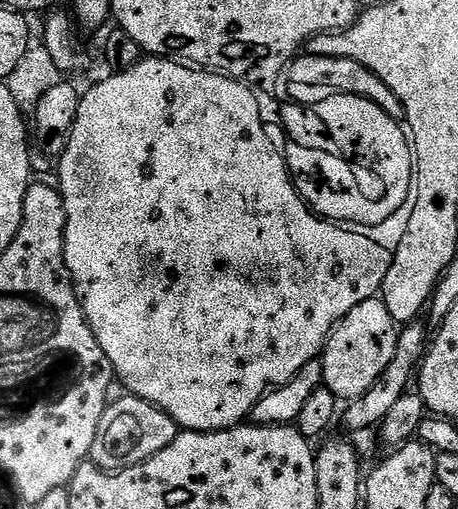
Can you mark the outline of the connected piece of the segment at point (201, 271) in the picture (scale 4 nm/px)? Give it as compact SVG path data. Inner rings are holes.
M115 27L114 33L106 40L106 64L112 71L118 72L107 80L90 88L79 99L76 122L72 126L72 134L68 146L57 157L58 180L56 187L62 194L66 211L66 233L64 234L64 262L70 271L70 281L78 294L78 301L90 323L92 334L96 334L96 342L100 342L100 350L108 358L114 368L117 383L126 387L131 396L139 396L149 404L154 404L164 414L168 414L178 423L179 429L187 432L219 432L225 428L237 428L249 417L251 410L260 402L265 392L287 384L294 375L308 362L319 359L326 339L330 337L334 327L360 302L373 300L381 293L382 284L388 278L388 270L392 266L397 246L390 240L368 240L366 230L358 226L366 226L372 222L382 222L390 212L400 206L400 202L408 202L412 194L414 173L412 144L404 131L403 125L393 120L391 113L373 97L382 89L383 82L379 76L373 76L370 82L344 82L344 86L352 86L352 92L360 88L360 96L342 98L342 94L330 96L328 88L310 86L310 84L332 84L332 72L340 66L340 60L334 56L301 55L289 65L288 76L295 82L288 94L296 94L300 106L308 106L308 116L314 118L312 132L298 132L296 122L296 138L306 136L310 142L296 142L290 146L290 154L294 156L316 156L316 160L290 160L294 174L298 178L298 186L302 196L292 196L292 186L288 178L288 170L280 158L280 154L268 146L262 132L242 132L242 103L247 99L247 87L241 81L227 78L221 73L212 74L210 70L199 70L194 66L177 62L169 58L143 58L142 48L124 29ZM316 216L336 216L342 220L354 220L356 226L318 226Z

